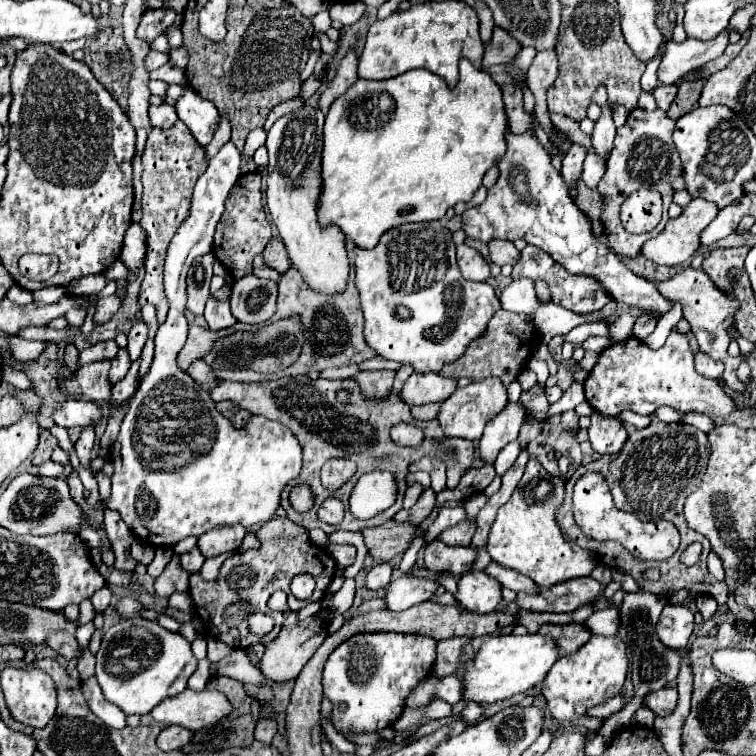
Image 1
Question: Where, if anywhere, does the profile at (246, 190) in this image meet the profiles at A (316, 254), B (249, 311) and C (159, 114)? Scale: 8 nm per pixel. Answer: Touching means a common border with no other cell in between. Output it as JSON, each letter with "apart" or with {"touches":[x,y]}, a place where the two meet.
{"A":{"touches":[264,202]},"B":{"touches":[243,276]},"C":"apart"}

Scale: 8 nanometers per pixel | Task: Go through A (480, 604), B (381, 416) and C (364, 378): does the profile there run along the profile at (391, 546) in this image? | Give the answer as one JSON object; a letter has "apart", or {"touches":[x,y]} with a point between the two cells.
{"A":"apart","B":{"touches":[369,526]},"C":"apart"}

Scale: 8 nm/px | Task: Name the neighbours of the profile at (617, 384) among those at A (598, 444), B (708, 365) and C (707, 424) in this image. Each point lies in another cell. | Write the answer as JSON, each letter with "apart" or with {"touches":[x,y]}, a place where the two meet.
{"A":{"touches":[605,414]},"B":{"touches":[700,373]},"C":{"touches":[694,412]}}

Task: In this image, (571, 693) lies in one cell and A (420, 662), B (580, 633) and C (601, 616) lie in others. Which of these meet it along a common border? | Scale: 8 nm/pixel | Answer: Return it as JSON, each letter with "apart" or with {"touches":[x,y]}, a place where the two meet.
{"A":"apart","B":{"touches":[577,648]},"C":{"touches":[605,635]}}

